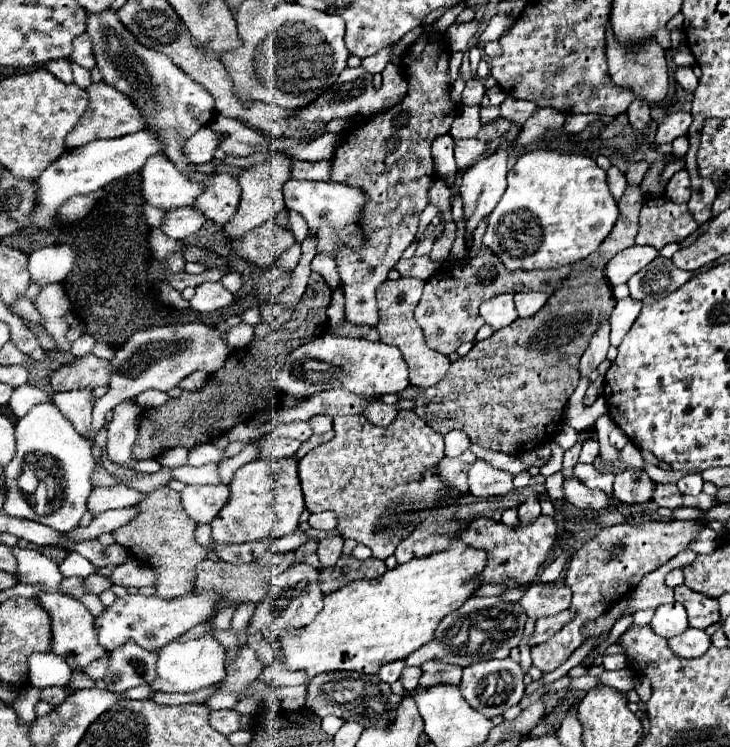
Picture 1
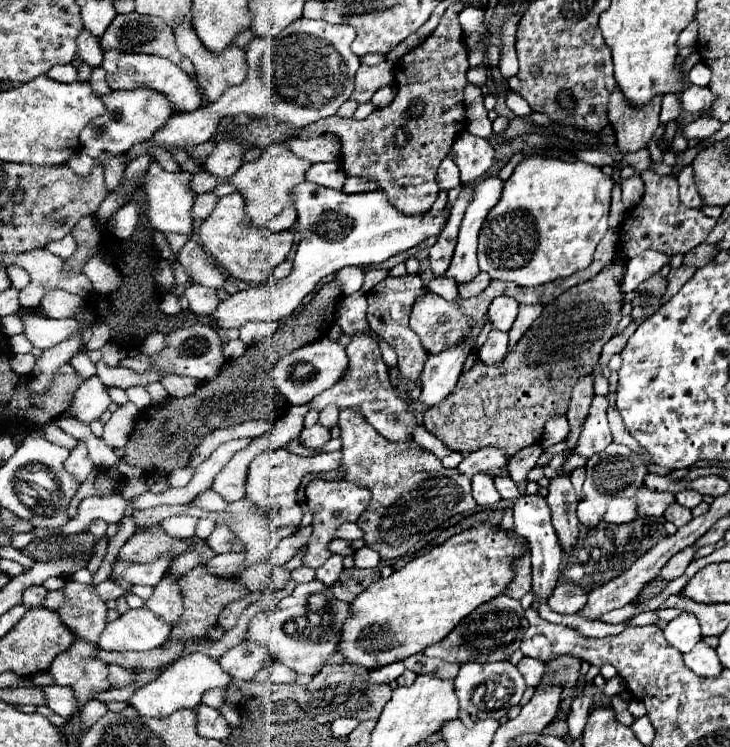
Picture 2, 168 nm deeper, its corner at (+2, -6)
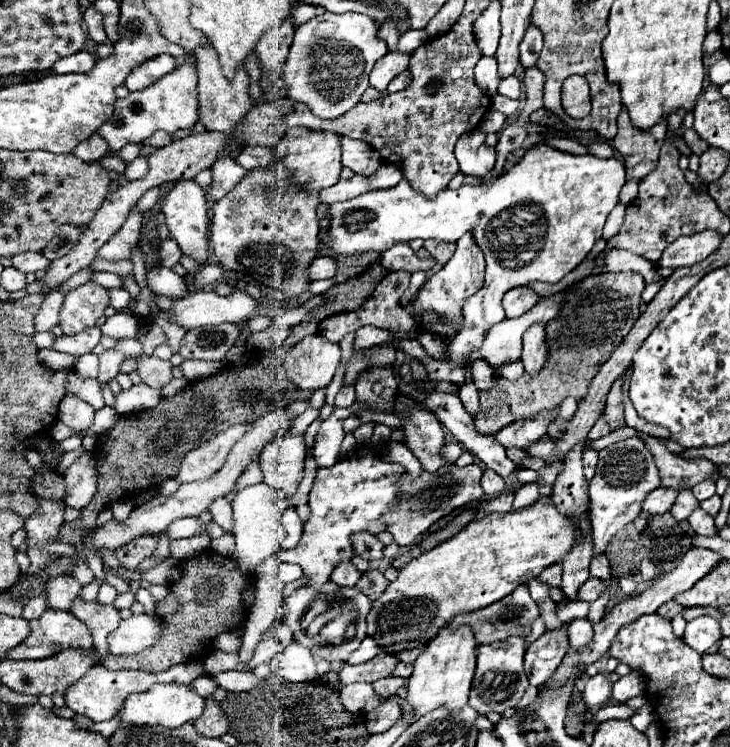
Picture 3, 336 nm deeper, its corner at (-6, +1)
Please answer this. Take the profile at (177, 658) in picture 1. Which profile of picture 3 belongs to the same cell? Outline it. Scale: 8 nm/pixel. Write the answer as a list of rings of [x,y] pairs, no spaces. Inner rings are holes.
[[[153,685],[149,691],[145,693],[133,693],[127,697],[121,713],[119,713],[119,727],[153,727],[153,725],[161,725],[161,727],[169,727],[169,729],[177,729],[179,725],[185,723],[193,723],[197,717],[201,717],[203,713],[203,705],[205,699],[199,697],[197,693],[193,693],[191,685]]]

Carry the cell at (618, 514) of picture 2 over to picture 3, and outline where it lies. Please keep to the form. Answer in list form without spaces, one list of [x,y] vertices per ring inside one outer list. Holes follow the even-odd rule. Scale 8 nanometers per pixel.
[[[659,487],[653,493],[649,493],[649,497],[643,503],[643,511],[647,513],[667,513],[673,505],[673,501],[677,499],[677,489],[665,489]]]

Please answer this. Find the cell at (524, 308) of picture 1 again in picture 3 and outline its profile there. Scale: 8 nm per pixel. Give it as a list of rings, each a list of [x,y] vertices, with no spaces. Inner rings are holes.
[[[539,323],[531,325],[523,337],[523,359],[521,361],[525,365],[525,373],[537,375],[543,369],[547,355],[549,355],[549,347],[545,341],[543,325],[539,325]]]

